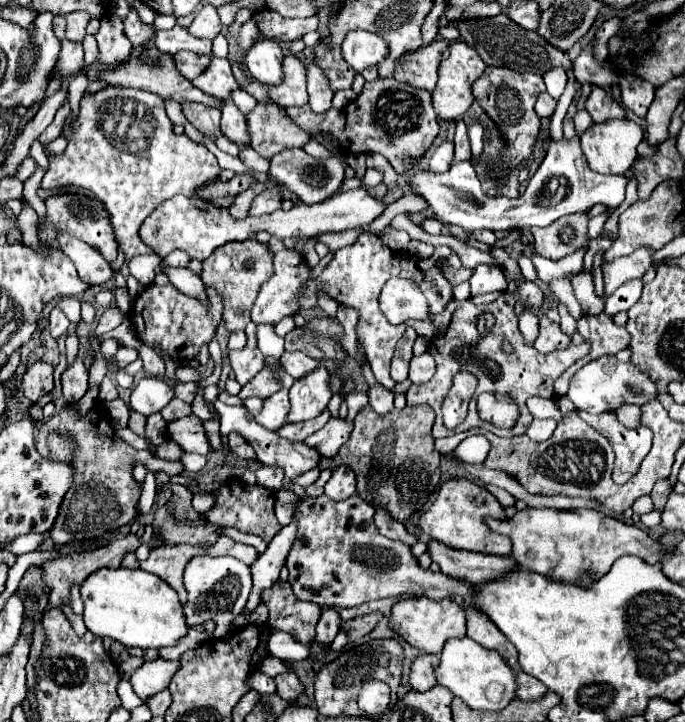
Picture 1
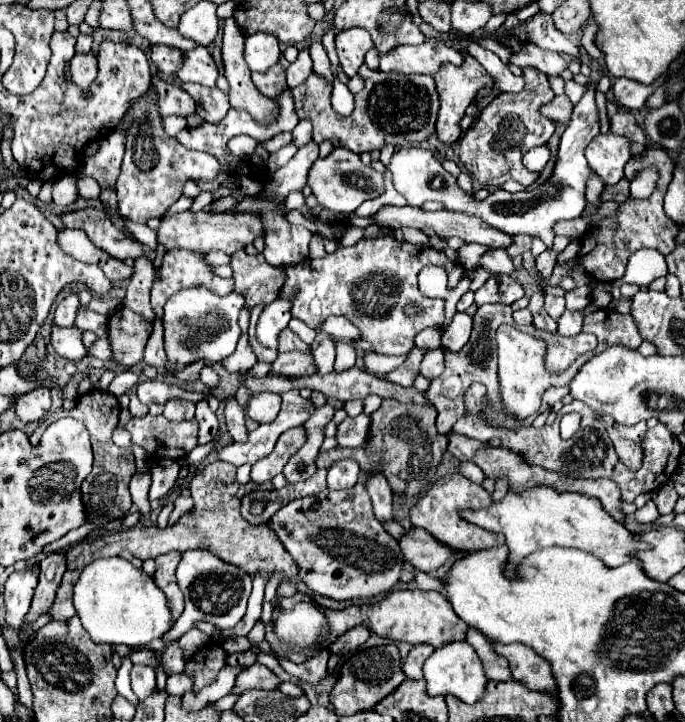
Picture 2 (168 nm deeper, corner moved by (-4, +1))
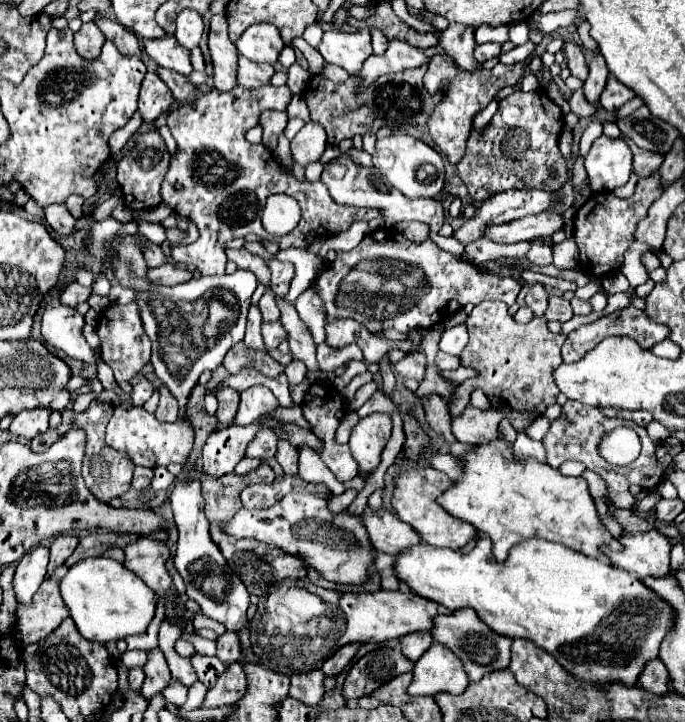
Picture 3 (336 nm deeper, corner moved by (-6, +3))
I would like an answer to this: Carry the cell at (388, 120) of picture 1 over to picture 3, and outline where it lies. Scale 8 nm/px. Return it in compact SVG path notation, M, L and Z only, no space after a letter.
M427 66L415 70L403 70L397 74L383 74L373 84L361 88L361 78L351 76L343 84L333 84L327 76L313 76L305 86L305 102L311 112L311 120L321 124L327 132L329 144L339 144L345 138L357 134L365 136L367 132L377 132L379 128L401 128L401 126L427 126L433 106L437 106L437 96L429 94L423 86Z

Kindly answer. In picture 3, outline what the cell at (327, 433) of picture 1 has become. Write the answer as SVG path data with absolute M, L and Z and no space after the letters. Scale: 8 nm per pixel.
M369 414L357 422L357 426L351 432L349 448L359 464L359 468L371 476L379 462L381 454L385 450L387 440L391 438L391 416L389 414Z

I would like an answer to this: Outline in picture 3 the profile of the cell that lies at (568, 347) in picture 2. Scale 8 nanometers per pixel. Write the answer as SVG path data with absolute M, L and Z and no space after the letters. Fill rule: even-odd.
M481 302L477 304L469 318L469 344L461 352L461 366L477 370L475 378L463 382L451 394L451 416L457 418L463 414L471 400L473 390L483 390L485 394L493 394L507 402L517 412L527 412L533 416L541 416L549 406L557 400L557 384L553 382L551 370L555 370L561 362L561 346L565 342L565 334L553 334L547 328L545 318L533 318L529 324L517 324L503 302ZM539 344L539 354L531 354L533 346ZM525 366L535 366L535 370L525 372ZM535 374L535 376L525 376Z

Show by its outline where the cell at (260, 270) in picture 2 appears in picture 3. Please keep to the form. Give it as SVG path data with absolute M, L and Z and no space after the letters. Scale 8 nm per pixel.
M277 258L267 260L267 266L271 270L271 282L269 282L269 290L275 296L285 296L291 284L291 278L295 274L295 268L291 262L279 262Z

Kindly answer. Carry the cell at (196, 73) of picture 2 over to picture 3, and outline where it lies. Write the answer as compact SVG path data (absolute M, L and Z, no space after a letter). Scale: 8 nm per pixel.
M159 38L159 40L143 40L143 50L163 68L171 68L183 76L191 76L191 52L181 48L181 44L173 38Z

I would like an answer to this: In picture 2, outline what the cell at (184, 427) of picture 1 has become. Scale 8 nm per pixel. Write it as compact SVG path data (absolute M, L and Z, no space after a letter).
M127 410L121 414L121 422L131 432L131 442L141 446L149 458L167 458L167 460L181 460L197 446L197 420L183 420L183 422L169 422L165 416L151 416L145 414L143 418L133 418Z

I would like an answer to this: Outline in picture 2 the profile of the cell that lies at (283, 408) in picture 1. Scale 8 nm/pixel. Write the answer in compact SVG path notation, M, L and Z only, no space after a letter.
M253 392L247 402L247 416L259 424L272 422L278 415L282 404L279 394L273 392Z

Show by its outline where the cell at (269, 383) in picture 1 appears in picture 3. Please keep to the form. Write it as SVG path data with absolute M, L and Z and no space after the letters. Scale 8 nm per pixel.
M327 344L317 346L317 364L321 372L333 372L335 368L343 366L349 360L361 360L361 348L357 344L345 346L341 350L335 350Z

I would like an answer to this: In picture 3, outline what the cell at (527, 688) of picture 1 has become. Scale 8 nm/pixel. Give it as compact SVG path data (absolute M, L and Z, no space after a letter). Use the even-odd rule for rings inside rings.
M461 608L447 616L437 616L435 628L433 628L433 638L435 638L435 642L453 650L463 660L471 682L481 680L493 668L505 670L511 662L511 642L513 640L489 630L489 626L485 626L485 622L481 622L481 618L477 618L477 614L471 608ZM493 650L495 650L495 662L493 662Z

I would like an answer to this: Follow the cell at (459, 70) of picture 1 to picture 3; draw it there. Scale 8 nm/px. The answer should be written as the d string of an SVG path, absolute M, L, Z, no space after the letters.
M445 52L443 54L435 54L431 58L429 70L427 70L425 80L423 80L425 88L431 94L441 92L441 86L447 86L447 88L443 92L443 100L437 104L435 112L429 118L429 132L431 132L433 142L437 144L437 148L441 150L441 154L447 156L449 162L457 164L463 158L463 154L465 154L465 142L467 142L469 132L471 132L473 116L479 110L483 110L503 86L515 86L515 84L519 84L519 80L523 78L523 72L525 72L525 64L523 62L513 64L513 66L497 64L491 70L467 72L467 70L461 70L457 66L457 62L449 60Z

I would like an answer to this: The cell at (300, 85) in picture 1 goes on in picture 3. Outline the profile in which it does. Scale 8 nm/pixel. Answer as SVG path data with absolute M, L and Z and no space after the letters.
M239 56L239 72L237 80L245 88L261 88L267 86L269 80L273 78L275 68L271 64L255 64L243 56Z

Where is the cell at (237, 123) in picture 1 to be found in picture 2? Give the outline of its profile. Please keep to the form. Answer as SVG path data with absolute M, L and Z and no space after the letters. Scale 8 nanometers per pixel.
M179 84L179 86L187 94L191 94L191 98L195 100L195 106L197 106L197 114L205 122L217 122L217 120L221 120L221 116L227 114L229 100L227 100L227 94L221 92L219 88L205 88L199 84Z

